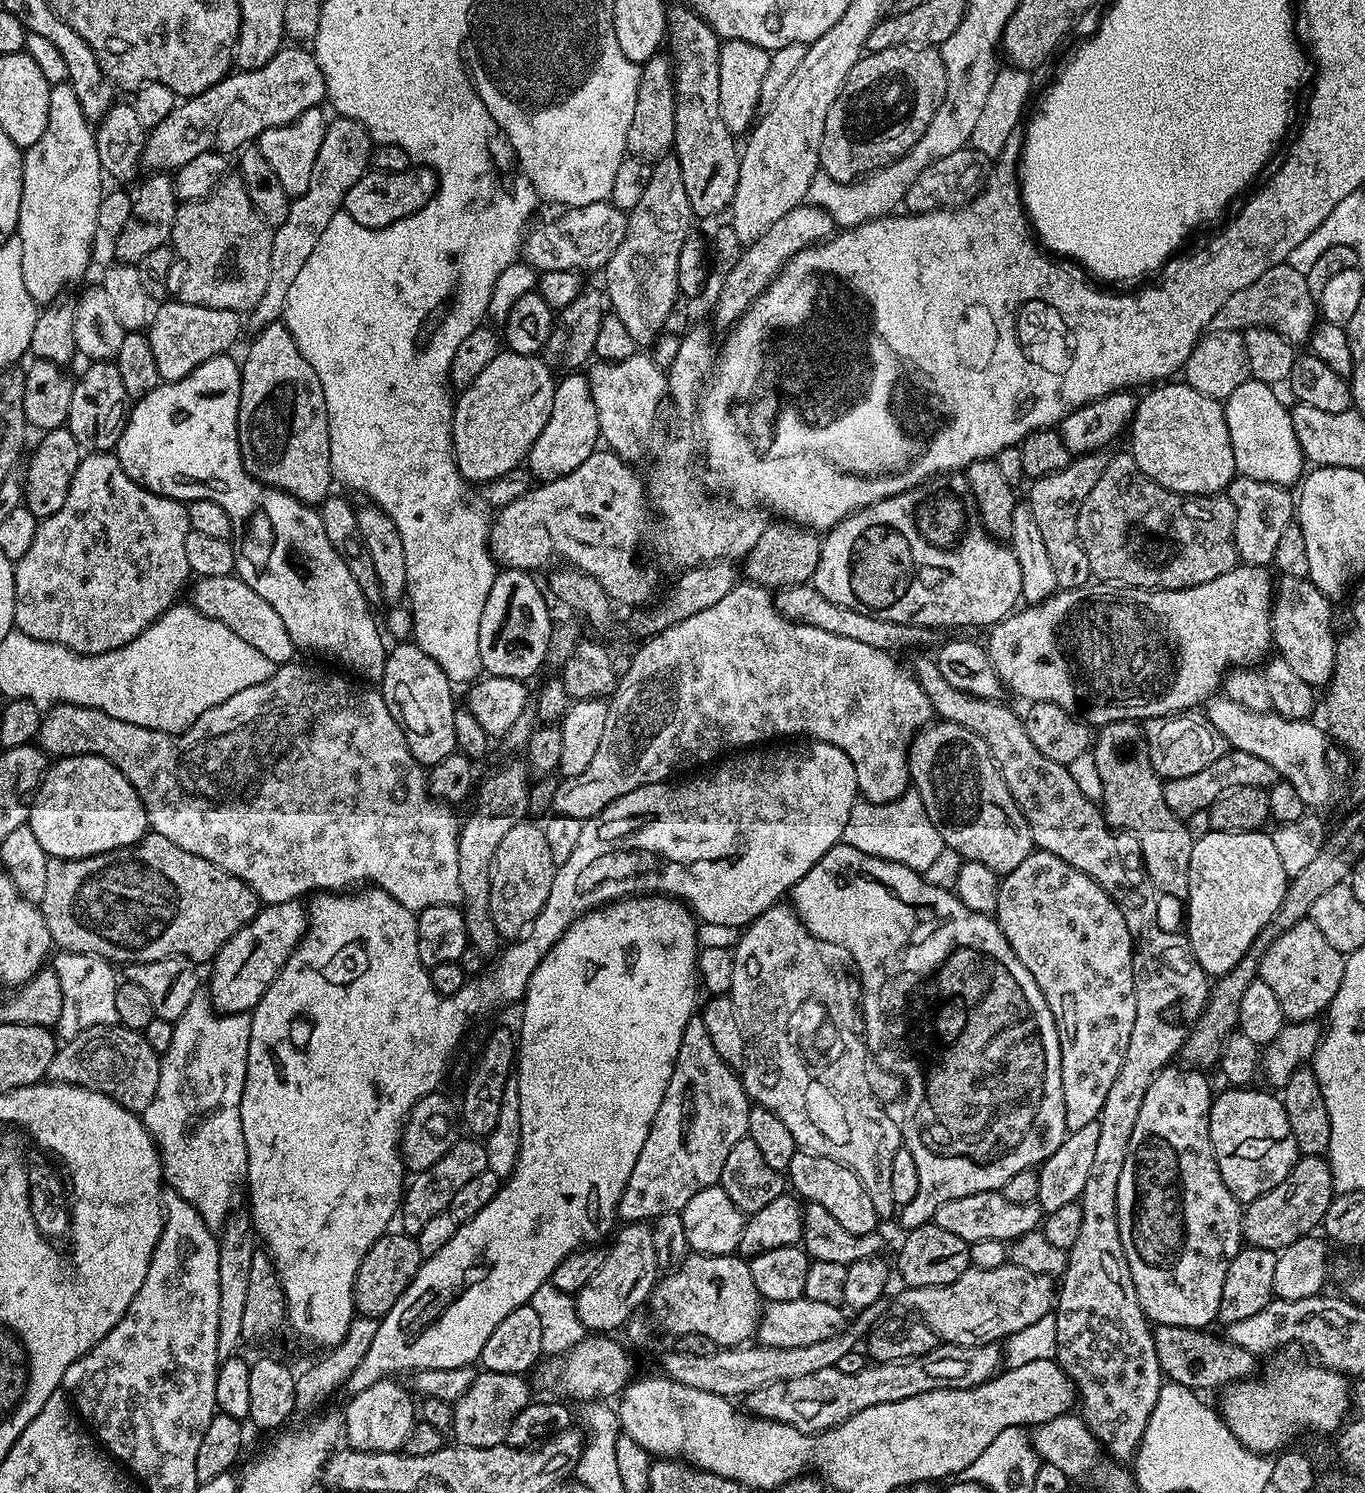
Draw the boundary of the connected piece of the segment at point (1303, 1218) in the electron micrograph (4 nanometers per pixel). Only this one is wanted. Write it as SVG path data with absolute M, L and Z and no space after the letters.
M1301 1155L1292 1172L1278 1186L1274 1186L1242 1212L1242 1231L1249 1245L1254 1248L1283 1250L1298 1243L1317 1229L1326 1218L1334 1197L1334 1185L1328 1162L1319 1155Z

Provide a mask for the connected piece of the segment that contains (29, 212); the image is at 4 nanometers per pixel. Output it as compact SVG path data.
M68 83L53 85L50 89L50 103L47 107L47 124L46 130L42 132L42 136L34 144L34 146L25 149L23 162L23 182L22 194L19 202L19 222L17 224L16 238L22 250L22 280L23 285L26 286L26 292L30 295L33 301L38 306L46 306L53 303L62 293L60 293L68 282L74 282L80 279L88 268L90 260L90 252L94 242L95 234L98 234L98 210L102 197L102 190L100 190L100 176L103 177L104 171L100 165L98 152L96 148L96 141L93 129L90 127L88 118L81 109L81 104L77 100L77 95L74 94L73 88Z

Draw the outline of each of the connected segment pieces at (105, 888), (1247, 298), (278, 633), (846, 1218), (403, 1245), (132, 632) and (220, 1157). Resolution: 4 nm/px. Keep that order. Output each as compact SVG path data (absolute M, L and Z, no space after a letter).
M152 830L129 848L116 848L113 852L77 860L49 859L38 907L57 949L101 956L117 965L131 966L169 958L211 961L239 928L254 919L262 904L243 880L187 853Z
M1281 262L1273 264L1272 267L1266 269L1257 280L1250 282L1250 286L1238 290L1234 294L1230 294L1230 298L1226 298L1226 302L1218 310L1215 318L1212 319L1211 327L1218 331L1234 331L1246 328L1274 328L1293 342L1299 342L1299 340L1308 342L1311 341L1317 324L1318 300L1314 295L1314 288L1312 292L1307 278L1298 269L1291 268L1288 262Z
M235 574L226 576L202 576L195 581L197 584L192 588L190 603L193 608L197 608L203 616L215 617L228 621L228 625L235 628L238 638L250 646L254 646L266 658L272 660L273 665L279 666L289 663L292 660L291 648L292 640L287 634L286 626L282 619L274 612L274 607L270 606L264 598L260 598Z
M798 1150L786 1170L786 1176L791 1187L792 1184L796 1187L794 1192L797 1197L818 1206L826 1206L826 1210L834 1214L839 1224L872 1224L874 1205L860 1177L847 1164L839 1162L831 1155L815 1156L812 1152Z
M385 1234L376 1240L358 1266L352 1303L361 1316L385 1316L394 1306L394 1302L398 1302L400 1295L409 1288L416 1272L422 1267L422 1257L415 1239L407 1234L392 1235Z
M96 450L85 455L72 474L66 500L52 515L43 517L35 530L34 540L23 558L15 563L15 618L13 625L17 631L33 640L52 641L60 643L80 655L102 654L106 651L123 647L144 631L156 617L161 616L173 603L172 591L189 575L184 549L184 536L189 532L188 509L181 501L172 500L168 496L155 496L140 484L135 484L124 473L122 466L116 461L115 455L104 450Z
M186 1004L173 1023L169 1048L161 1055L155 1096L140 1117L157 1144L167 1185L198 1210L208 1228L218 1230L224 1225L232 1208L231 1178L236 1166L243 1167L246 1164L241 1118L236 1114L232 1116L232 1122L224 1122L224 1112L221 1108L228 1094L232 1094L233 1107L237 1108L241 1104L249 1060L252 1017L248 1012L219 1014L211 1011L201 1018L200 1024L188 1024L188 1020L192 1020L192 1007Z

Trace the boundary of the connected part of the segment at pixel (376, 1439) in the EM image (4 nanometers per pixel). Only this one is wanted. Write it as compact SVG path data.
M383 1378L353 1395L344 1408L344 1432L353 1449L366 1452L395 1452L403 1449L406 1438L417 1423L416 1408L412 1405L409 1389L395 1384L395 1379Z

